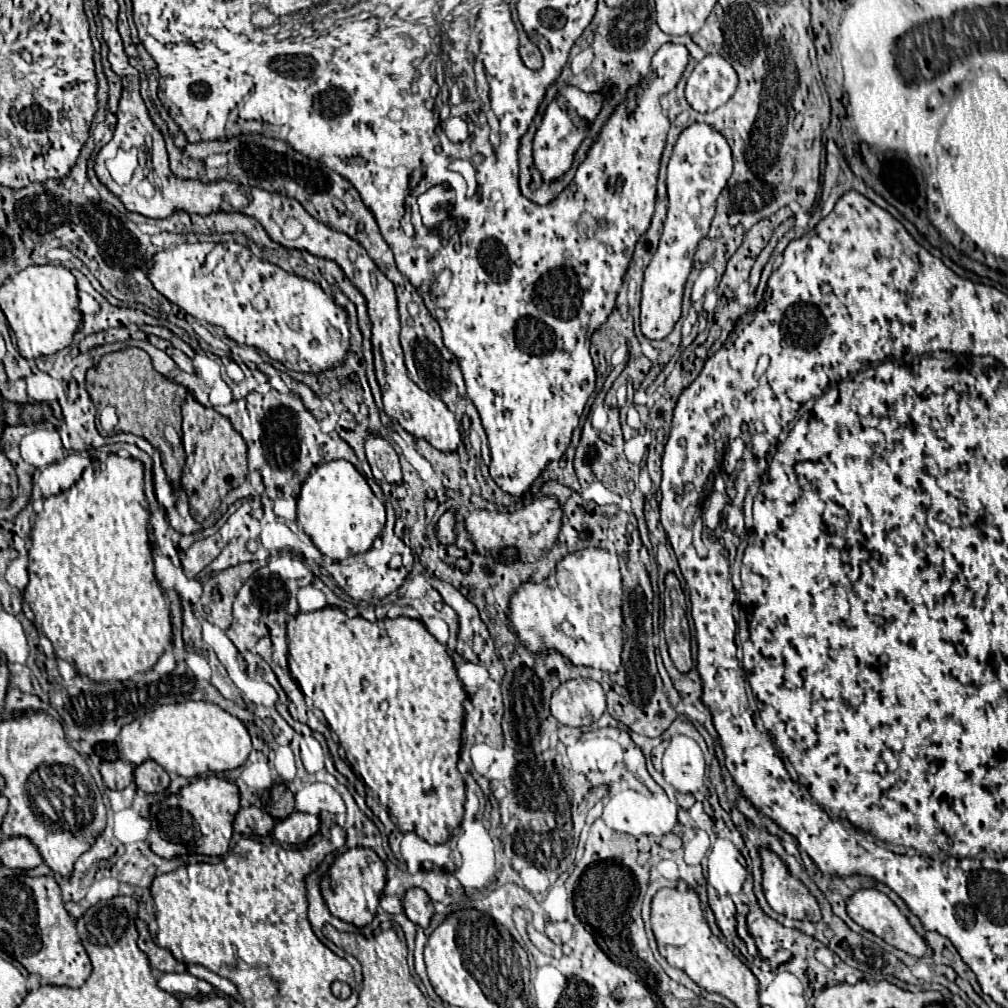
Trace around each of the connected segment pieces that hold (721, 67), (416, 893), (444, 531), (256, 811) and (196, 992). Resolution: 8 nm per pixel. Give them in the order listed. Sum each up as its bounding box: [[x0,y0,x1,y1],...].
[[686,56,738,112],[404,888,434,928],[434,508,456,544],[234,806,274,836],[158,972,212,996]]

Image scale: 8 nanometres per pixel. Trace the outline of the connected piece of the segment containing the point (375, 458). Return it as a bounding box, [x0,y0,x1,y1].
[366,434,402,484]

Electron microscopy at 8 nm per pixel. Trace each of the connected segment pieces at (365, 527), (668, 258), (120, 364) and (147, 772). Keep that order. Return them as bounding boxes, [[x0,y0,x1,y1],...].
[[296,460,386,560],[640,124,732,340],[86,348,187,446],[134,760,170,794]]

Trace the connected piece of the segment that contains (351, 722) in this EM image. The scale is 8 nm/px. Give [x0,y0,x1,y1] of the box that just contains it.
[288,608,466,844]

